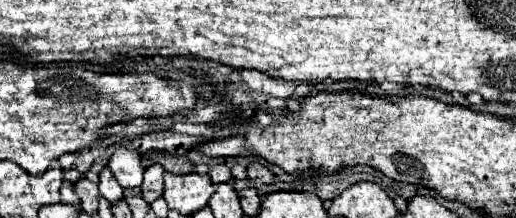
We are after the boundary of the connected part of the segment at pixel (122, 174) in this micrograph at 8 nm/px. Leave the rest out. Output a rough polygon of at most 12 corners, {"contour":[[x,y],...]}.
{"contour":[[117,148],[107,168],[123,188],[143,182],[141,156]]}

